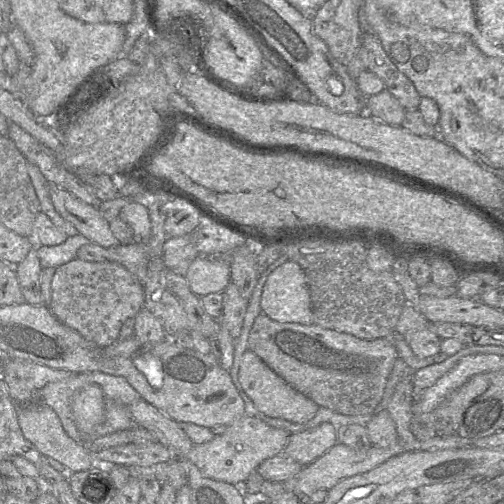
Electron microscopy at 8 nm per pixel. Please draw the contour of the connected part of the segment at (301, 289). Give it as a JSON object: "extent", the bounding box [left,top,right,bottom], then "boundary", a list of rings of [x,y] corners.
{"extent":[261,260,313,325],"boundary":[[[288,260],[272,271],[261,295],[262,312],[277,322],[313,325],[310,291],[304,269]]]}

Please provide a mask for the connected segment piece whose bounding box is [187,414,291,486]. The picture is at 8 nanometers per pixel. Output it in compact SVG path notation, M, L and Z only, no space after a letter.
M243 415L226 427L226 431L202 444L193 444L187 458L210 479L240 486L264 460L280 454L291 434L268 425L259 418Z

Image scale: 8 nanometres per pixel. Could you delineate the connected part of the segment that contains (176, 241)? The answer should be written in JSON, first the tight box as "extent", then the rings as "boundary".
{"extent":[162,232,199,277],"boundary":[[[194,232],[179,237],[168,237],[164,244],[162,258],[165,266],[183,277],[191,263],[199,256],[193,243],[193,234]]]}

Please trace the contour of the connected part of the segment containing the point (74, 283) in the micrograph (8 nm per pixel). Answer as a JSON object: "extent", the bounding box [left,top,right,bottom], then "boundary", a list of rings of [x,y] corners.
{"extent":[48,258,145,348],"boundary":[[[75,258],[56,268],[51,289],[51,303],[48,306],[51,313],[100,348],[118,340],[123,323],[128,318],[135,318],[145,301],[144,284],[114,261],[87,262]]]}

